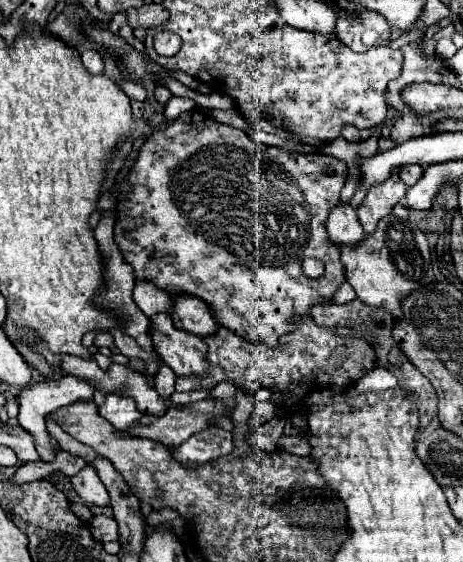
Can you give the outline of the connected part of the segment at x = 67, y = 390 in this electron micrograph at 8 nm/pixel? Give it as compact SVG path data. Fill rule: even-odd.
M71 375L67 377L59 377L55 381L41 381L41 383L35 383L35 385L27 385L21 389L21 393L17 395L19 399L19 425L21 427L27 427L25 431L29 431L35 439L35 445L37 445L37 451L41 455L41 461L53 461L53 445L51 445L51 437L47 433L47 427L45 427L45 417L47 413L63 407L63 405L69 405L69 403L75 403L75 401L89 401L93 399L93 391L95 387L91 387L87 381L83 379L75 379Z

